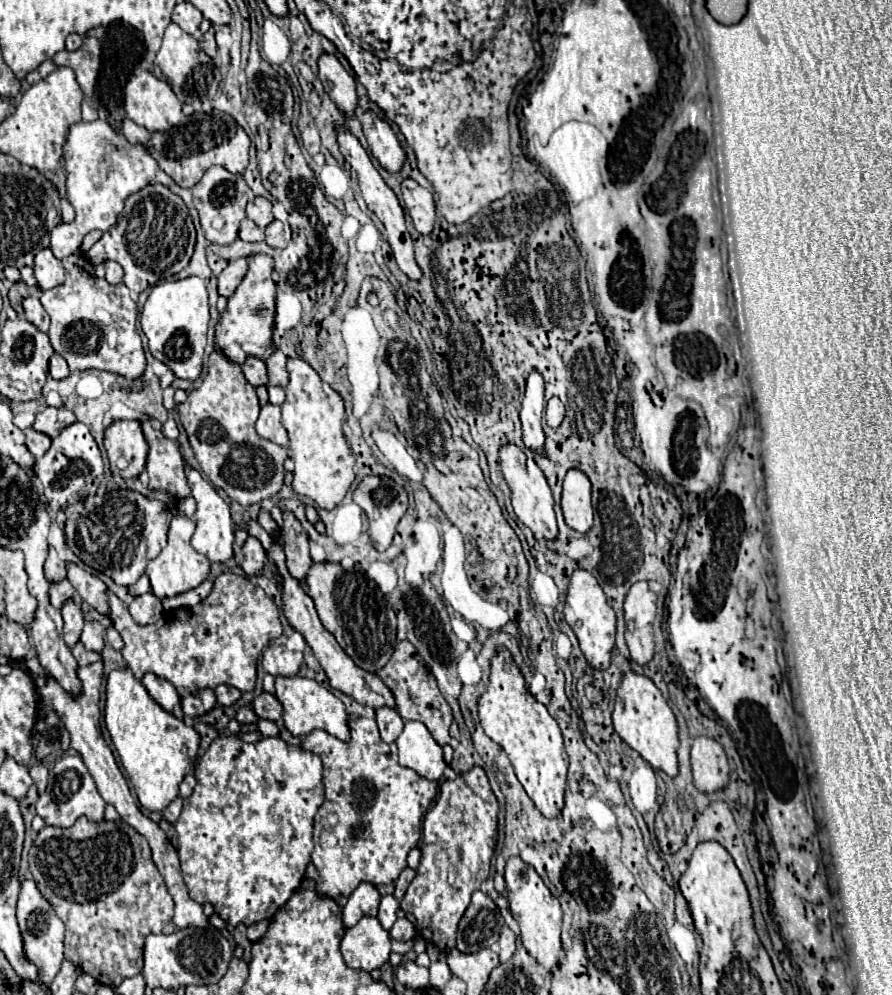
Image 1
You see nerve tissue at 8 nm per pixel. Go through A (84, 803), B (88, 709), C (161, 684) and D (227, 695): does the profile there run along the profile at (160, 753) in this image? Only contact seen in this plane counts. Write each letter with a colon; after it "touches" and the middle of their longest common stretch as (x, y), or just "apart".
A: apart
B: touches (131, 787)
C: touches (153, 698)
D: apart

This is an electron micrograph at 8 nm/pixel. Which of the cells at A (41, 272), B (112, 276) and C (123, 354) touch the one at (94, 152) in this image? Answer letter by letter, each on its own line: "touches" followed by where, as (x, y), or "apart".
A: touches (53, 253)
B: apart
C: touches (69, 255)

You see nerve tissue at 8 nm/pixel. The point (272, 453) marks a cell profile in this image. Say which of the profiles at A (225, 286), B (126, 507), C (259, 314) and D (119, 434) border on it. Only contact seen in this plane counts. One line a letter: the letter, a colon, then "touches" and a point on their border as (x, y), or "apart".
A: apart
B: apart
C: touches (227, 357)
D: apart

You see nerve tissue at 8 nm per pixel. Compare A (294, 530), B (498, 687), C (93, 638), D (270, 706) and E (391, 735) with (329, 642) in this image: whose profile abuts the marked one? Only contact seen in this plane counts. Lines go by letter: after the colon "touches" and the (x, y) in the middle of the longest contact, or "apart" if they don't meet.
A: touches (285, 558)
B: apart
C: apart
D: apart
E: touches (386, 706)

